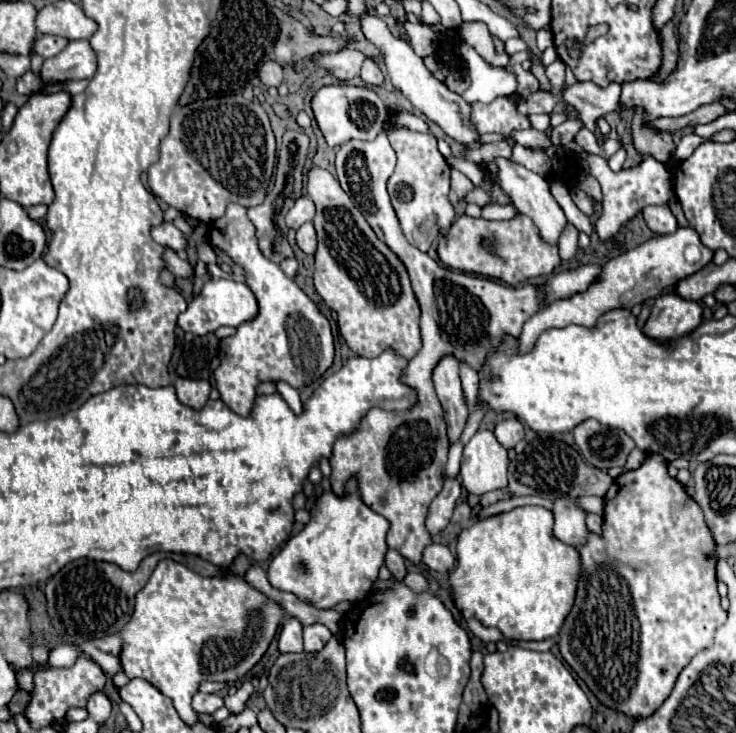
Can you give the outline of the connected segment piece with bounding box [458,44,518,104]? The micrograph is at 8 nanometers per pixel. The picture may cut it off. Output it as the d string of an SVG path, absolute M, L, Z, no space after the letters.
M460 44L458 46L460 60L470 76L470 88L464 90L460 96L466 102L492 102L498 96L510 96L516 92L516 76L504 68L490 66L472 46Z

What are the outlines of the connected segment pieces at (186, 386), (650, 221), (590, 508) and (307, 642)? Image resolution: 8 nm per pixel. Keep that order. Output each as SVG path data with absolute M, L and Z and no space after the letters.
M176 378L174 382L178 400L184 406L190 406L194 410L202 408L208 402L208 394L210 394L210 382L206 380L190 380L190 378Z
M648 206L648 208L644 208L642 216L644 216L648 228L656 234L672 234L678 228L676 218L668 206Z
M584 496L584 498L578 498L578 500L580 500L580 506L582 506L586 512L594 512L594 514L602 514L602 512L604 512L604 498Z
M310 624L304 626L304 650L306 652L320 652L324 644L332 638L332 632L324 624Z

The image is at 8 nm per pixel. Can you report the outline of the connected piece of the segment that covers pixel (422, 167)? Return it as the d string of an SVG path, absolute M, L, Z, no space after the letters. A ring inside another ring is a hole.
M400 128L388 134L388 140L396 152L396 170L388 180L388 194L404 236L412 246L426 252L442 228L448 228L454 222L454 208L448 200L450 192L450 166L436 148L436 138L432 134L412 132ZM410 186L410 192L406 188Z

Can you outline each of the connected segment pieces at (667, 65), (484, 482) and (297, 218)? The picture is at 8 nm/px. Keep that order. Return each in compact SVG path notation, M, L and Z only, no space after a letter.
M668 22L664 30L660 32L662 40L662 66L656 76L652 76L654 82L664 82L666 76L676 68L676 58L678 58L678 38L674 36L674 24Z
M478 430L464 446L460 480L462 486L476 496L504 488L508 470L508 452L496 440L494 432Z
M300 196L300 200L296 200L292 210L286 214L286 224L288 228L298 230L304 222L310 222L314 214L316 214L316 206L312 204L312 200L308 196Z

